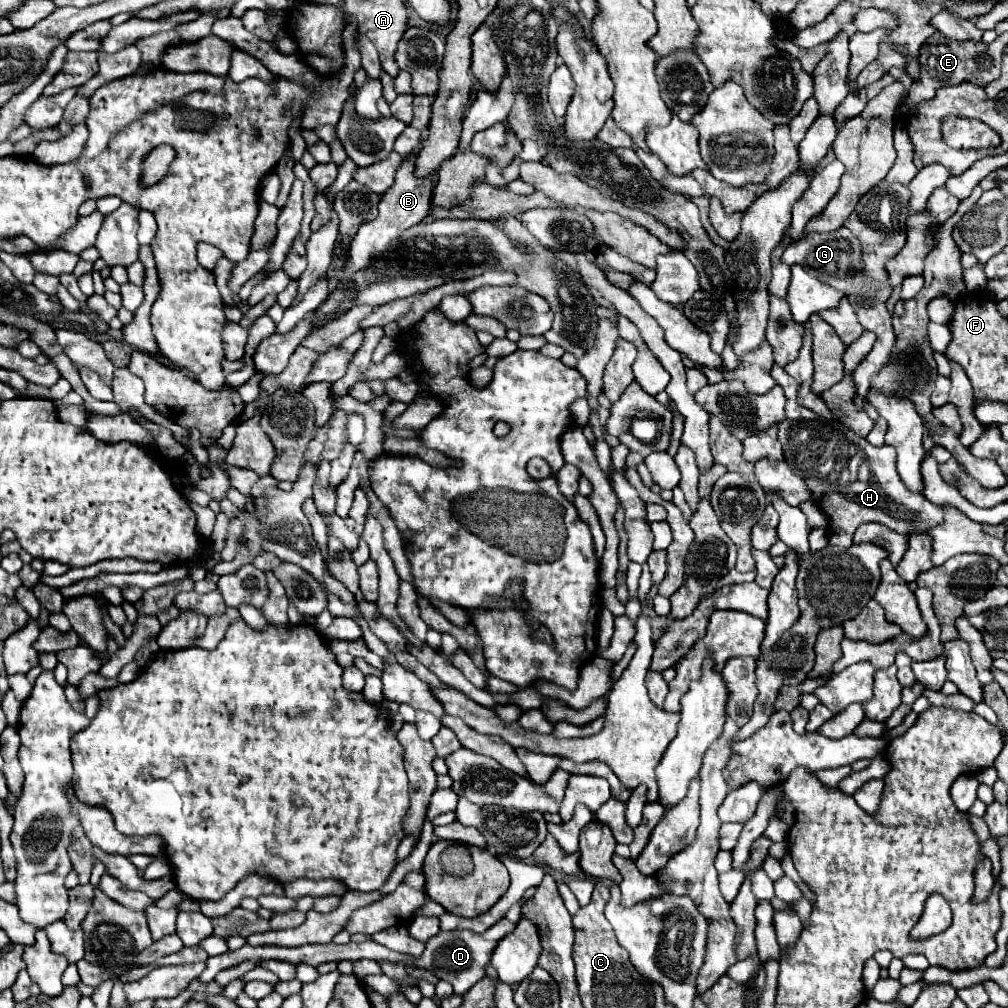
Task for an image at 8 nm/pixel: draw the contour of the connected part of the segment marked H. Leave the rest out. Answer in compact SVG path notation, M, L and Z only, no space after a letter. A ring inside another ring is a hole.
M775 364L771 376L787 398L787 420L779 424L779 442L785 452L785 462L807 482L813 500L829 514L829 544L849 548L855 528L863 522L879 522L899 534L907 534L929 532L931 526L943 520L941 506L935 506L921 494L905 494L905 484L895 472L895 450L891 446L875 448L845 424L827 422L799 406L795 400L797 382L781 366Z

